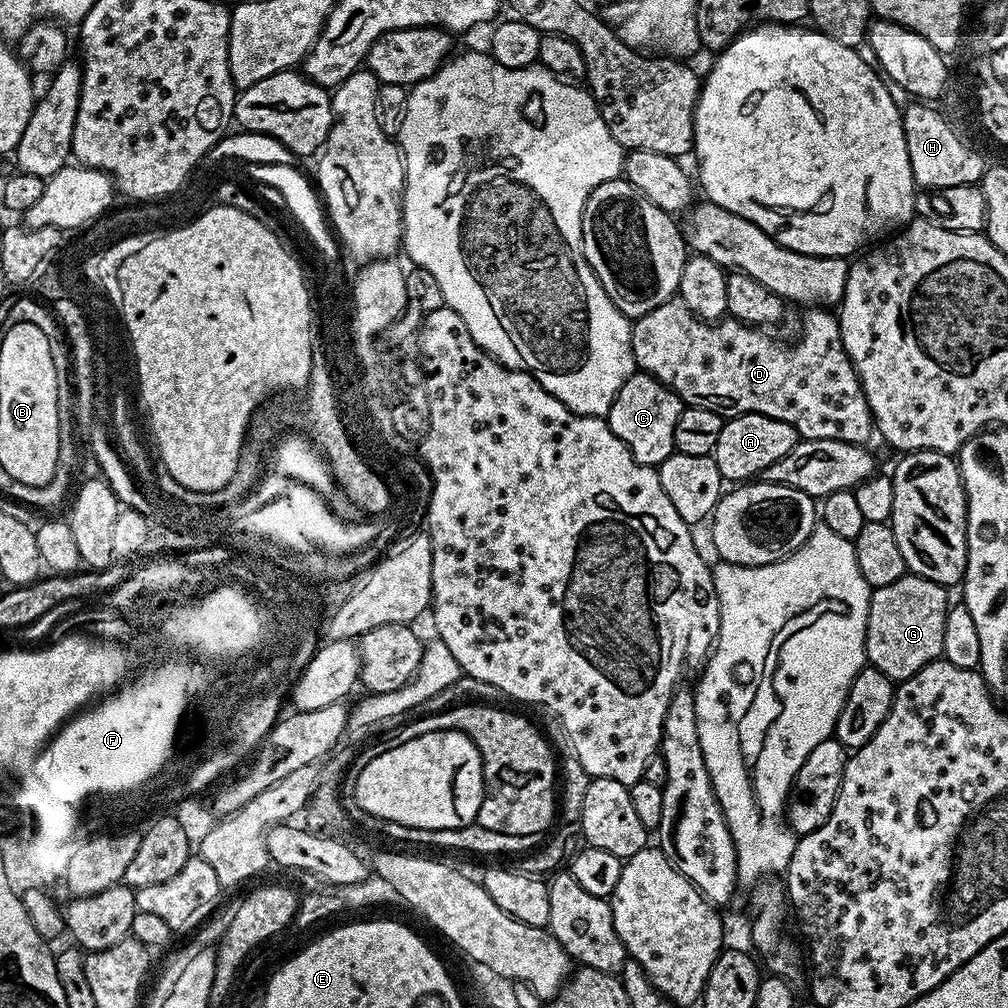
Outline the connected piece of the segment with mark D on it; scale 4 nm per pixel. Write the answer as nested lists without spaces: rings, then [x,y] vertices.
[[[673,298],[665,302],[662,306],[658,306],[654,310],[650,310],[650,314],[639,317],[632,326],[632,353],[636,359],[636,367],[641,372],[648,373],[656,380],[662,381],[670,390],[674,390],[680,395],[680,399],[684,401],[687,407],[702,406],[702,410],[714,410],[719,416],[731,418],[734,416],[744,416],[748,412],[754,414],[762,414],[766,418],[774,418],[786,422],[796,432],[797,437],[806,440],[817,440],[818,438],[826,438],[827,440],[837,440],[838,442],[850,442],[851,444],[867,445],[868,439],[874,436],[874,421],[872,419],[872,411],[866,402],[866,394],[860,385],[858,374],[854,370],[854,366],[850,362],[850,358],[846,354],[846,350],[842,346],[842,334],[840,333],[840,321],[835,315],[832,316],[827,307],[812,306],[807,309],[808,312],[804,316],[804,333],[800,336],[797,344],[783,344],[780,340],[775,340],[772,336],[767,336],[767,331],[761,330],[759,327],[751,324],[742,324],[738,320],[725,318],[715,321],[716,340],[712,336],[692,336],[692,327],[698,324],[695,316],[692,315],[690,309],[685,306],[684,301],[679,298]]]

